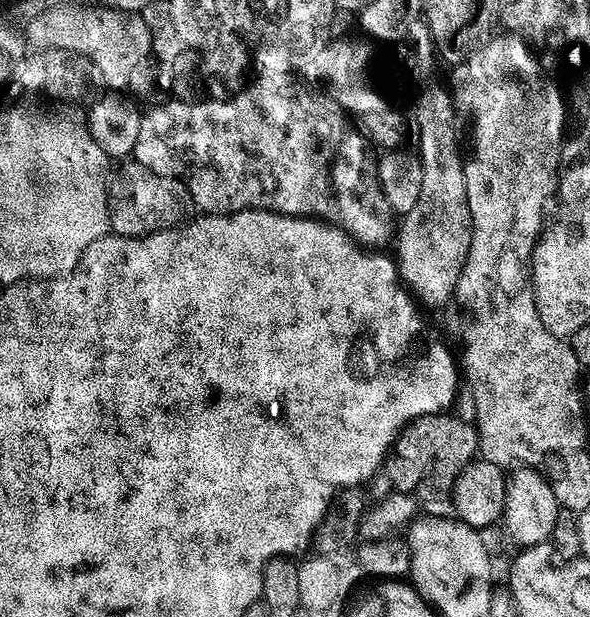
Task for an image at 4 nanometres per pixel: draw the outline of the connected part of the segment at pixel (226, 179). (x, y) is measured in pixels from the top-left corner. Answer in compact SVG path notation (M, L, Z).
M266 71L261 75L263 77L256 78L254 82L251 80L245 87L239 88L235 92L239 92L235 97L212 99L210 101L198 99L193 102L169 99L170 101L166 103L151 106L152 109L147 108L141 117L139 134L136 137L136 147L132 154L133 160L154 174L181 179L184 182L189 200L191 197L193 203L199 208L198 211L209 216L239 213L245 209L269 210L271 213L281 214L287 218L317 219L319 222L329 223L341 230L351 242L357 243L359 246L382 245L386 240L389 242L392 237L392 223L390 227L392 214L382 194L382 188L378 185L376 165L372 157L370 161L370 153L366 150L368 141L363 130L361 128L358 128L359 130L354 129L353 123L350 122L353 120L329 95L323 95L321 92L319 92L320 94L313 93L304 82L297 81L294 78L297 76L293 72Z

